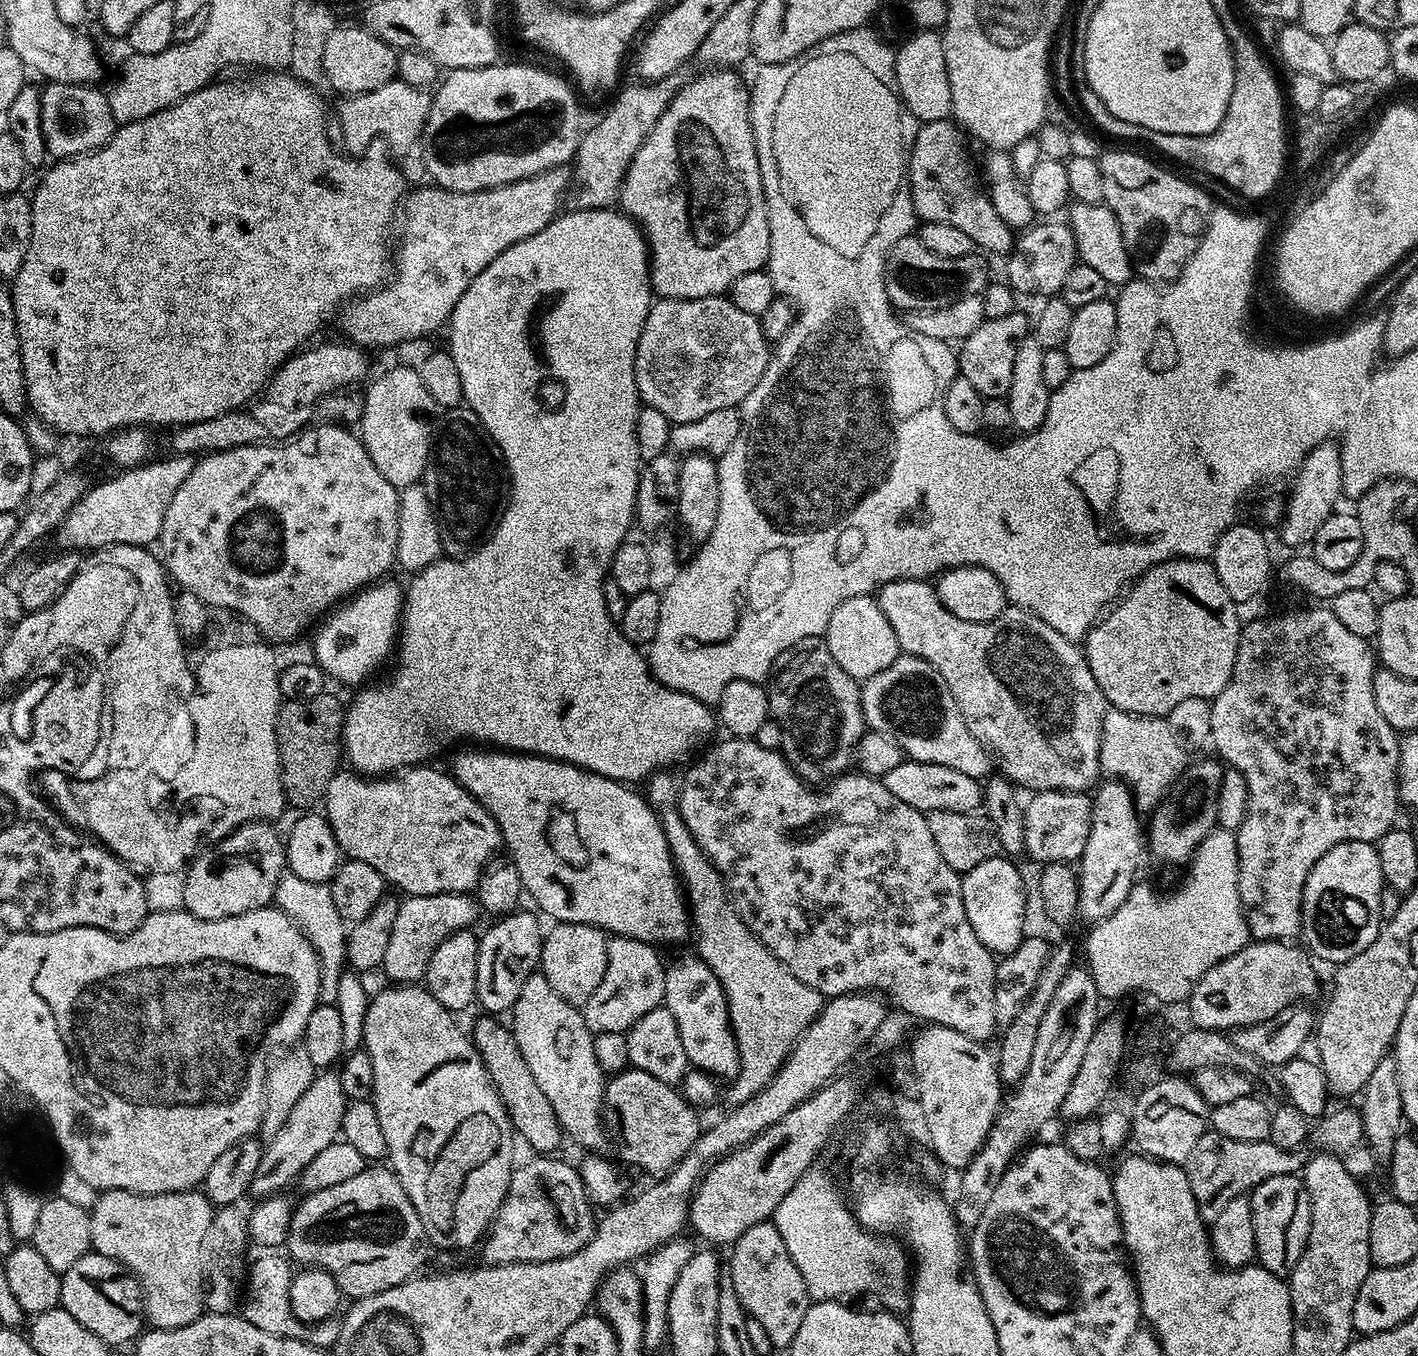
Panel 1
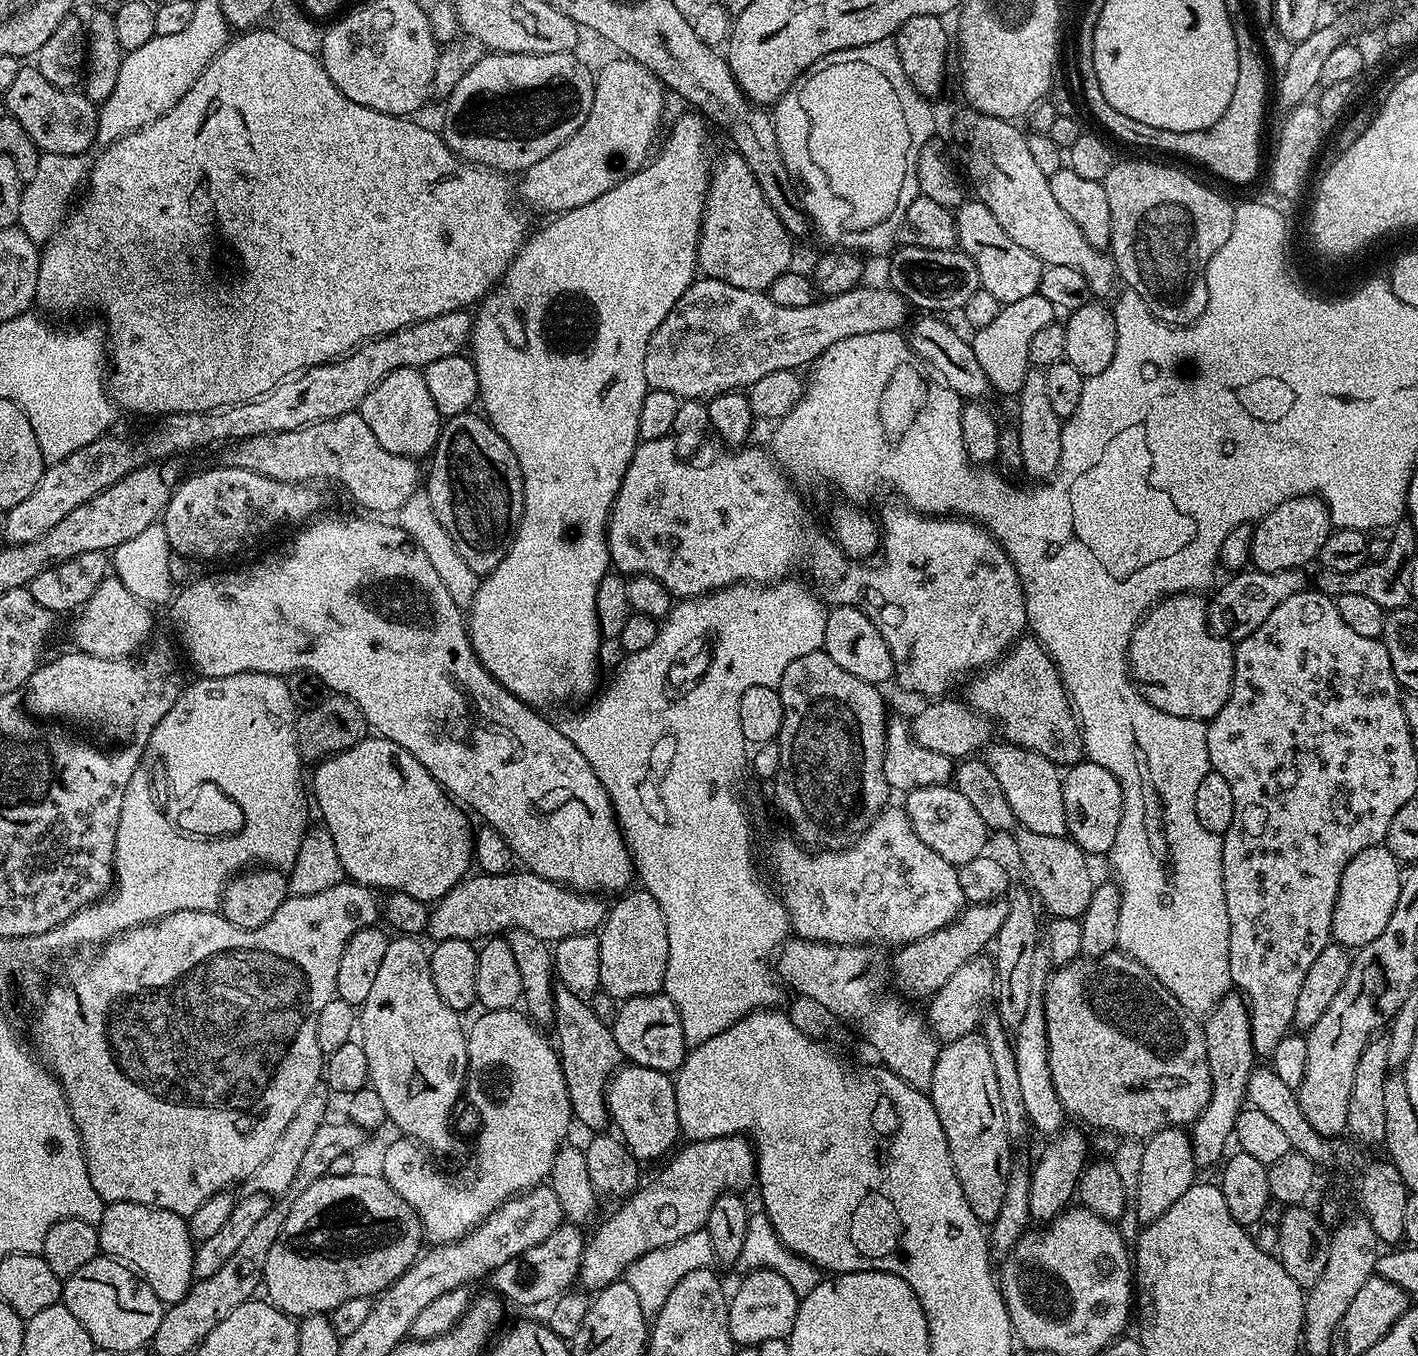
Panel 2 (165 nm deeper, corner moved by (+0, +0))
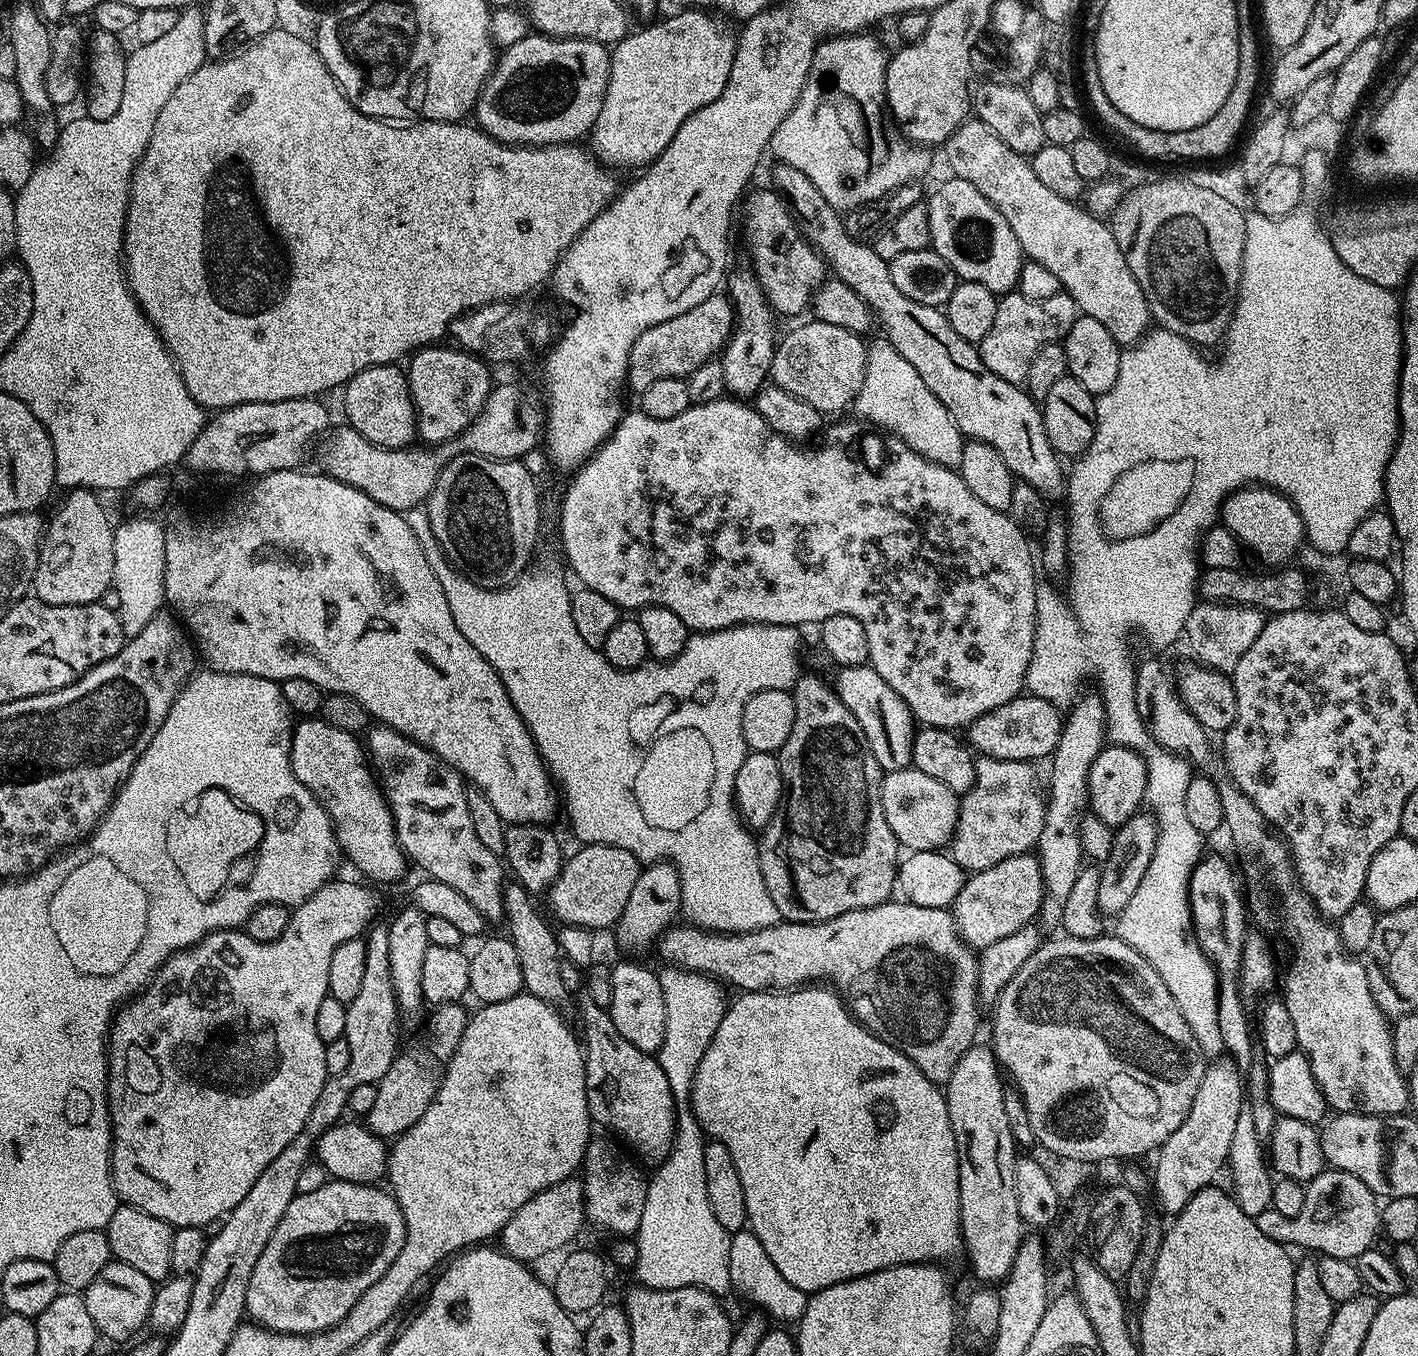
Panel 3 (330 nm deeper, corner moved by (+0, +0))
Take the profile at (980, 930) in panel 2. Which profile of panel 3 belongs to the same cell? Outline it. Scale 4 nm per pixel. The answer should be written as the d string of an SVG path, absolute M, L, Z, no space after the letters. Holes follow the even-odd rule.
M1032 854L1011 856L965 879L961 892L952 902L950 911L960 938L973 950L990 946L998 938L1010 938L1018 930L1033 923L1040 915L1044 884L1040 862Z

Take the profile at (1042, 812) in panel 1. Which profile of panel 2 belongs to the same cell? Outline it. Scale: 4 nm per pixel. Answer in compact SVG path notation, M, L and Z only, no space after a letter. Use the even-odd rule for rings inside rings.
M1093 760L1073 764L1063 773L1062 802L1066 812L1067 835L1087 853L1095 858L1111 853L1114 838L1118 838L1118 822L1122 822L1122 790L1120 783L1106 770L1106 766L1098 766Z

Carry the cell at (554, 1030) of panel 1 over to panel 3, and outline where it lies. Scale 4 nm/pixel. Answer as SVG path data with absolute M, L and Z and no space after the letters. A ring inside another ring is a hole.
M372 726L366 735L366 752L379 790L392 811L392 824L405 857L411 863L413 860L425 877L454 886L485 922L503 921L506 868L501 857L486 850L474 834L464 777L429 748L393 728Z

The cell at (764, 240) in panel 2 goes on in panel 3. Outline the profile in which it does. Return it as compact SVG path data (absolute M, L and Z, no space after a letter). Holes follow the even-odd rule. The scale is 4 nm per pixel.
M768 186L751 192L747 193L742 204L745 216L744 240L748 243L748 256L752 259L750 267L777 317L807 313L812 303L812 293L826 279L824 258L801 234L800 227L788 211L788 205L777 192Z

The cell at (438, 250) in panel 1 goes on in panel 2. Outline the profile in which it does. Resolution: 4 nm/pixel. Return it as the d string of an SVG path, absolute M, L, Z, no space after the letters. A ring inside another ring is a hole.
M615 58L594 76L594 102L586 122L558 150L546 154L519 177L518 196L536 212L559 214L569 212L594 198L602 198L606 190L618 186L649 163L652 143L664 116L666 89L659 78L638 62Z

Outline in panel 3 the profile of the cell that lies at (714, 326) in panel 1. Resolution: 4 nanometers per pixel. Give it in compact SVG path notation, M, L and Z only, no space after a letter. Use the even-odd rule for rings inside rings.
M714 294L706 298L706 302L694 306L694 310L686 310L686 314L678 314L666 322L658 322L658 326L650 326L650 330L646 330L630 350L627 387L639 394L650 386L650 382L658 382L658 378L691 376L713 354L723 349L733 327L734 309L724 294Z

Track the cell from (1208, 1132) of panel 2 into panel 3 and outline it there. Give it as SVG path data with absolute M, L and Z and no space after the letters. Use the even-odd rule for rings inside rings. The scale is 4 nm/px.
M1216 1058L1204 1069L1204 1077L1198 1085L1198 1094L1194 1094L1194 1106L1190 1106L1190 1114L1186 1114L1186 1122L1170 1134L1170 1138L1158 1149L1155 1157L1156 1169L1150 1172L1150 1184L1156 1187L1156 1200L1165 1208L1169 1214L1181 1212L1198 1194L1198 1190L1209 1187L1212 1180L1225 1167L1228 1155L1230 1154L1230 1142L1234 1138L1234 1129L1238 1122L1238 1114L1246 1107L1246 1084L1242 1079L1242 1074L1236 1069L1233 1060L1227 1058Z

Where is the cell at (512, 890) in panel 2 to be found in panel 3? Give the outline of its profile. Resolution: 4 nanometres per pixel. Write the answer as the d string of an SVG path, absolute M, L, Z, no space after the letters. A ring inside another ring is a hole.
M586 844L577 847L577 852L563 861L560 876L546 892L547 911L557 916L561 925L597 930L611 929L620 921L626 901L634 890L642 871L642 862L634 858L630 850L622 850L609 844Z

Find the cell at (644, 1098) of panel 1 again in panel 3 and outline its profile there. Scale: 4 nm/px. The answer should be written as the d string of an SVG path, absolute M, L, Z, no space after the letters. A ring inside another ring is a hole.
M508 882L504 886L504 920L508 924L508 932L506 931L507 939L511 940L514 950L518 950L518 966L522 966L522 982L524 983L523 991L527 995L538 998L539 1000L546 1000L549 1004L559 1005L559 1000L564 995L569 995L570 990L562 982L562 966L560 961L562 953L560 946L556 941L556 933L553 926L544 921L545 913L539 912L536 909L533 893L530 893L517 882Z

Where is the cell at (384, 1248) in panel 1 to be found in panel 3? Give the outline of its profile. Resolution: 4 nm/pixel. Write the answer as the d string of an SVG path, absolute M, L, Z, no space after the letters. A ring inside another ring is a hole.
M329 1179L311 1194L296 1195L290 1206L286 1206L278 1230L270 1234L262 1258L258 1258L254 1265L254 1274L250 1274L244 1306L255 1323L272 1332L309 1336L334 1328L346 1318L346 1314L350 1314L354 1302L358 1302L358 1298L362 1298L362 1294L386 1274L390 1262L394 1262L398 1250L402 1250L404 1215L391 1191L381 1188L376 1184Z

